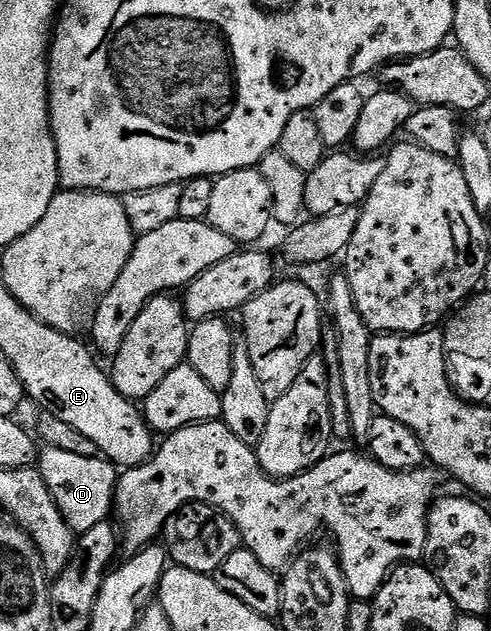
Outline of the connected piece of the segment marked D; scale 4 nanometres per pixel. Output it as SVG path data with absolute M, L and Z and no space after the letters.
M45 447L39 453L39 468L43 483L47 483L47 491L51 491L51 499L55 499L73 534L80 535L91 531L91 527L99 527L99 523L114 512L113 496L117 490L119 469L113 462L100 455L74 455L71 451L59 451L59 447Z

